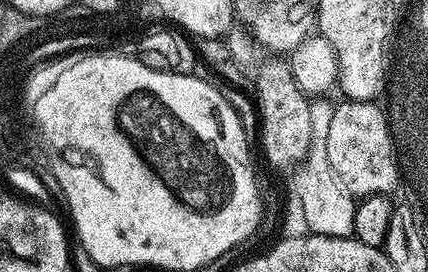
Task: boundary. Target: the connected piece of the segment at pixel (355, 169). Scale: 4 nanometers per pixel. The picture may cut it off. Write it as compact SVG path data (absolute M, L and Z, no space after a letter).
M341 101L333 108L331 117L331 129L327 129L327 161L331 169L347 185L347 189L354 197L367 195L384 195L394 181L392 159L389 158L389 140L385 139L385 133L389 130L389 122L384 110L373 101Z

